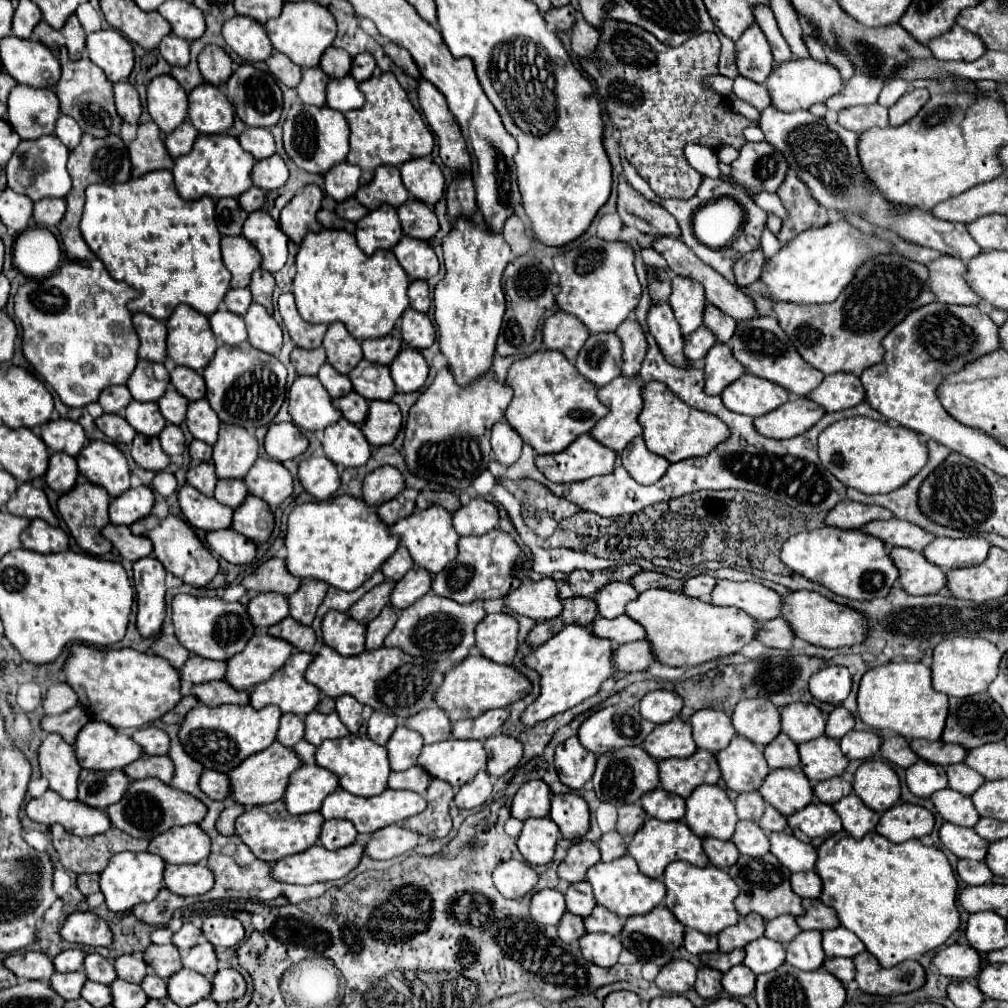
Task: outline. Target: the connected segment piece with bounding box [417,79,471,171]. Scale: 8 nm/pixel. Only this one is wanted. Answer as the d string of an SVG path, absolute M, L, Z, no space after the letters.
M421 79L417 93L419 93L419 103L425 113L425 119L433 135L437 137L439 157L443 159L443 163L453 171L457 171L457 167L469 169L471 161L465 147L465 139L461 135L455 117L447 109L447 101L441 95L441 91L435 85L431 85L427 79Z

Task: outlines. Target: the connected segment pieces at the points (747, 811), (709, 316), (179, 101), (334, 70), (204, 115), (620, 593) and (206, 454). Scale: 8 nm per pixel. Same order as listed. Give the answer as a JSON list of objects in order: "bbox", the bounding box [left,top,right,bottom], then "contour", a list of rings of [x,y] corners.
[{"bbox":[735,791,765,821],"contour":[[[757,791],[739,793],[739,797],[735,799],[735,807],[737,807],[739,819],[759,821],[763,817],[763,811],[765,811],[765,801],[763,801],[763,797]]]},{"bbox":[703,303,737,343],"contour":[[[707,303],[707,307],[705,307],[703,325],[709,327],[709,329],[715,333],[717,341],[721,341],[721,343],[727,343],[727,341],[733,337],[735,327],[737,327],[737,323],[735,323],[733,317],[725,315],[719,307],[715,307],[715,305],[711,305],[711,303]]]},{"bbox":[147,75,187,135],"contour":[[[171,75],[155,77],[147,87],[147,111],[159,131],[169,135],[185,121],[187,93]]]},{"bbox":[319,47,351,79],"contour":[[[329,47],[329,49],[325,49],[319,65],[331,79],[341,79],[341,77],[349,75],[351,57],[349,57],[349,53],[345,49]]]},{"bbox":[189,83,233,133],"contour":[[[201,83],[189,93],[189,119],[199,133],[225,133],[233,125],[233,105],[219,87]]]},{"bbox":[597,581,639,619],"contour":[[[615,581],[615,583],[609,583],[605,585],[599,593],[597,593],[597,607],[599,607],[599,613],[607,619],[613,619],[613,617],[619,617],[625,613],[625,607],[627,603],[635,601],[639,597],[639,593],[635,591],[635,587],[631,583],[623,583],[623,581]]]},{"bbox":[189,441,213,461],"contour":[[[191,441],[189,445],[189,455],[191,459],[197,459],[197,461],[211,461],[211,453],[213,453],[213,447],[203,443],[203,441]]]}]

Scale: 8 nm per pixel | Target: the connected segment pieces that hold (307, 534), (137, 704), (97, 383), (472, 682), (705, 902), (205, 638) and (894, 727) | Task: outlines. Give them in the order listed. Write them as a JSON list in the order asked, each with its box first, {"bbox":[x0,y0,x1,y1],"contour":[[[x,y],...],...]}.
[{"bbox":[285,495,401,591],"contour":[[[339,495],[325,503],[303,503],[289,515],[285,535],[287,569],[299,579],[319,579],[343,591],[361,587],[399,547],[401,537],[389,531],[377,507],[353,495]]]},{"bbox":[65,645,181,729],"contour":[[[73,645],[69,659],[65,663],[67,683],[79,693],[79,699],[83,705],[87,705],[89,713],[97,721],[109,721],[115,729],[123,727],[141,727],[143,723],[157,721],[165,713],[169,713],[179,701],[181,701],[181,675],[173,665],[169,665],[167,659],[159,655],[139,653],[135,649],[97,649],[91,645]]]},{"bbox":[15,263,139,407],"contour":[[[67,263],[51,277],[31,279],[19,287],[15,295],[15,317],[23,329],[23,355],[37,375],[57,391],[65,405],[85,407],[87,403],[97,401],[105,387],[127,383],[137,365],[139,349],[139,339],[127,309],[127,303],[135,297],[137,293],[127,283],[111,279],[107,271],[95,275],[91,267],[81,263]]]},{"bbox":[435,653,531,723],"contour":[[[481,653],[479,655],[467,655],[461,663],[451,667],[445,673],[443,685],[437,689],[437,699],[435,703],[445,709],[449,719],[455,723],[459,719],[469,719],[477,717],[489,709],[497,707],[507,707],[531,691],[531,681],[519,673],[513,665],[501,665],[491,659],[485,659]]]},{"bbox":[663,861,739,935],"contour":[[[673,861],[663,873],[663,883],[667,887],[665,905],[685,927],[719,935],[723,929],[737,923],[739,915],[733,907],[733,899],[739,895],[739,887],[725,869],[717,869],[713,865],[695,867],[685,861]]]},{"bbox":[173,595,257,661],"contour":[[[175,595],[173,625],[177,639],[185,649],[189,649],[199,657],[217,659],[217,661],[227,661],[239,651],[243,651],[249,639],[257,633],[257,627],[249,619],[247,607],[243,603],[239,601],[229,603],[225,599],[209,599],[209,597],[193,597],[193,595]]]},{"bbox":[857,661,949,741],"contour":[[[921,661],[885,663],[869,669],[859,685],[857,693],[859,717],[871,729],[889,729],[905,739],[939,741],[949,714],[949,698],[931,687],[931,669]]]}]

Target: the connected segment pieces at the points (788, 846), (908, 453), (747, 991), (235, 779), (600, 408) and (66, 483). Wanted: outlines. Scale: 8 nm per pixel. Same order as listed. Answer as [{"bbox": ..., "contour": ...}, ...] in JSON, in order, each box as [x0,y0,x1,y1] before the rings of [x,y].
[{"bbox":[771,833,817,871],"contour":[[[771,833],[771,853],[789,869],[789,871],[811,871],[817,861],[817,851],[813,845],[799,841],[795,835]]]},{"bbox":[819,417,929,493],"contour":[[[849,417],[841,419],[833,425],[829,425],[821,435],[819,435],[819,459],[823,461],[825,469],[831,471],[845,487],[859,489],[861,493],[889,493],[907,483],[913,475],[917,475],[925,463],[929,461],[929,449],[925,441],[915,433],[909,431],[907,427],[889,427],[889,423],[875,421],[871,417]]]},{"bbox":[721,965,755,997],"contour":[[[737,965],[723,975],[721,983],[723,983],[723,989],[733,997],[751,995],[755,989],[755,973],[749,971],[749,967],[745,965]]]},{"bbox":[229,741,303,807],"contour":[[[275,741],[271,747],[267,747],[265,751],[257,753],[257,755],[251,755],[249,759],[245,759],[245,763],[241,763],[241,767],[235,767],[229,773],[229,779],[233,783],[233,795],[231,797],[233,797],[233,801],[237,801],[245,807],[255,807],[255,805],[277,801],[285,795],[291,773],[297,771],[301,765],[303,763],[293,749]]]},{"bbox":[505,351,609,455],"contour":[[[535,351],[529,357],[517,359],[509,369],[507,383],[515,395],[505,411],[505,419],[539,455],[563,451],[609,413],[609,407],[597,397],[597,387],[587,381],[561,351]]]},{"bbox":[45,453,79,495],"contour":[[[51,453],[45,481],[47,481],[49,489],[53,489],[59,495],[71,491],[75,487],[75,483],[79,481],[75,457],[65,455],[65,453]]]}]

